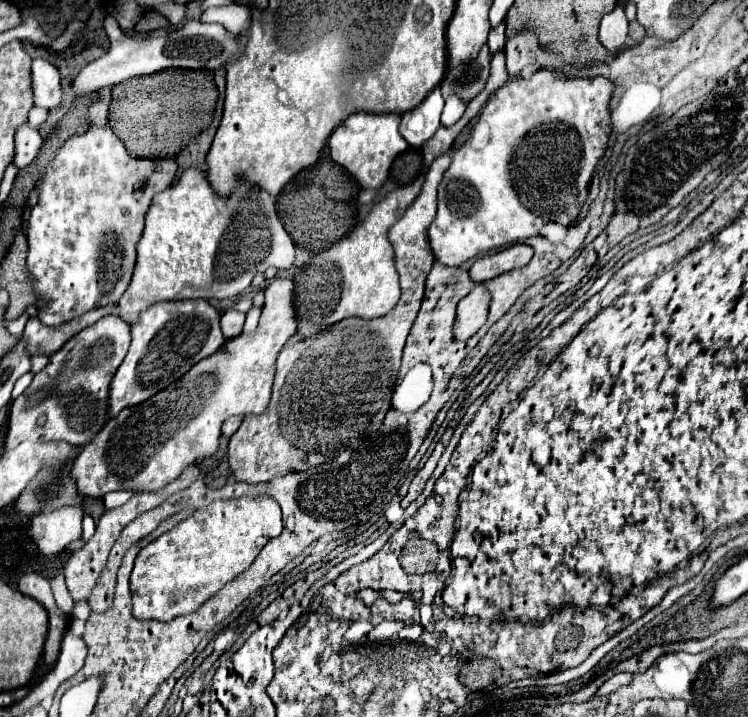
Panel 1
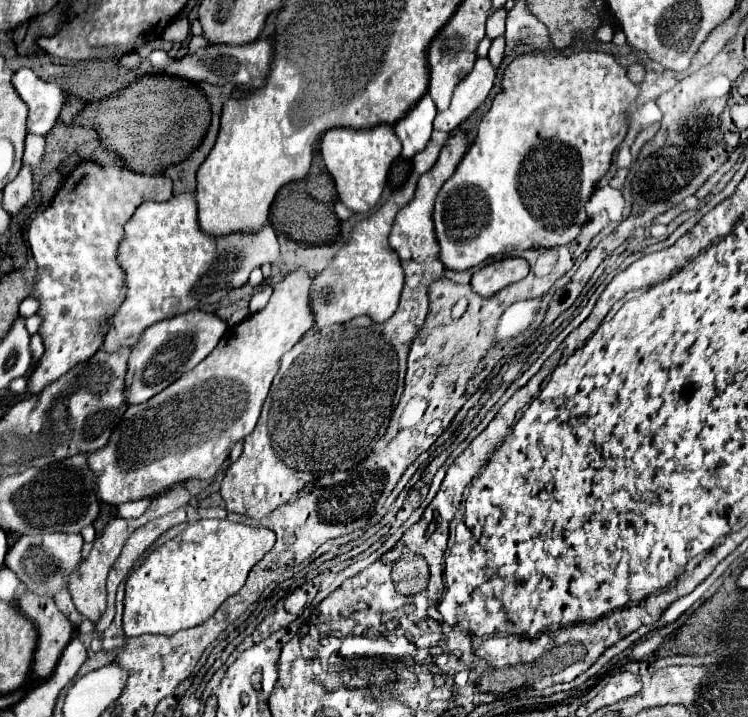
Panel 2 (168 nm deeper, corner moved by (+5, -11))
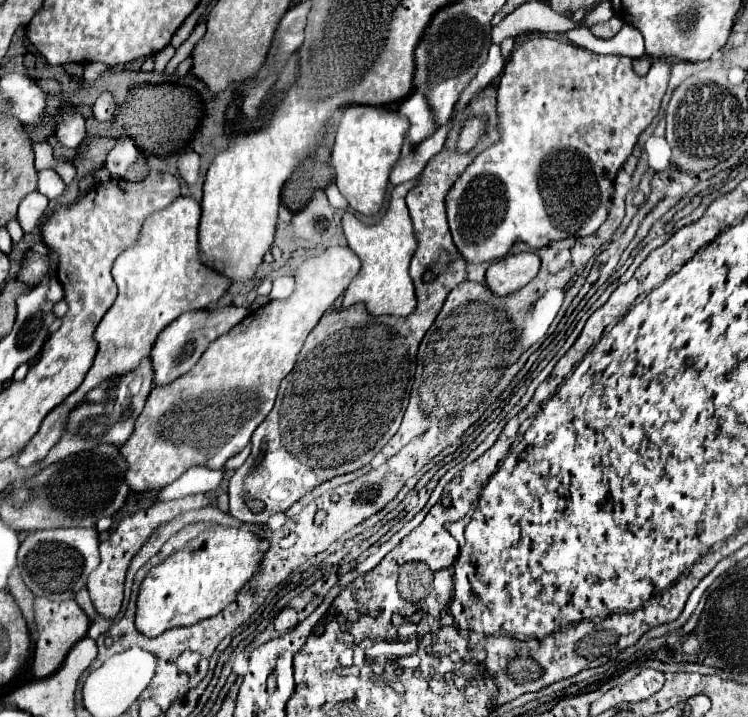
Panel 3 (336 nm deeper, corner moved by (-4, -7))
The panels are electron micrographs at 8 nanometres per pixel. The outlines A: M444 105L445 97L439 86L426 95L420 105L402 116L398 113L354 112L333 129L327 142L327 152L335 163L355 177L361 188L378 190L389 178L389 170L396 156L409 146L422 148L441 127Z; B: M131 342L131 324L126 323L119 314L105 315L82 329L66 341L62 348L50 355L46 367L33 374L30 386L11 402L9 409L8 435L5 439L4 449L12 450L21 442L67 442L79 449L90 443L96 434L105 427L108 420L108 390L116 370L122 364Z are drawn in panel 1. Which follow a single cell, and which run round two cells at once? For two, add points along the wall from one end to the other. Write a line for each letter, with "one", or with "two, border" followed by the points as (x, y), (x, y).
A: two, border (401, 116), (398, 129), (409, 145)
B: one

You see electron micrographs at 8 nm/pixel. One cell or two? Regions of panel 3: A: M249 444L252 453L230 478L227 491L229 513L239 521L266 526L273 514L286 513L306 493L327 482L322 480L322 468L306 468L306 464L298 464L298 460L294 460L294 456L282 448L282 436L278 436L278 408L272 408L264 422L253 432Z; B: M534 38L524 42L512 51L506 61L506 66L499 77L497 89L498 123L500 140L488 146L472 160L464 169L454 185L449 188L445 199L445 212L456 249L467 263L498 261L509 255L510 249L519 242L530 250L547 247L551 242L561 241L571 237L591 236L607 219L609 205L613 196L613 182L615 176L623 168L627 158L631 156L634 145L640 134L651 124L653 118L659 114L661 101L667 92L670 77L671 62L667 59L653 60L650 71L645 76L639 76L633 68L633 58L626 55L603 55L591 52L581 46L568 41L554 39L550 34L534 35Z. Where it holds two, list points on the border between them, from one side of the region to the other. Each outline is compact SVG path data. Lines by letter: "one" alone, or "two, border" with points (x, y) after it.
A: one
B: one

